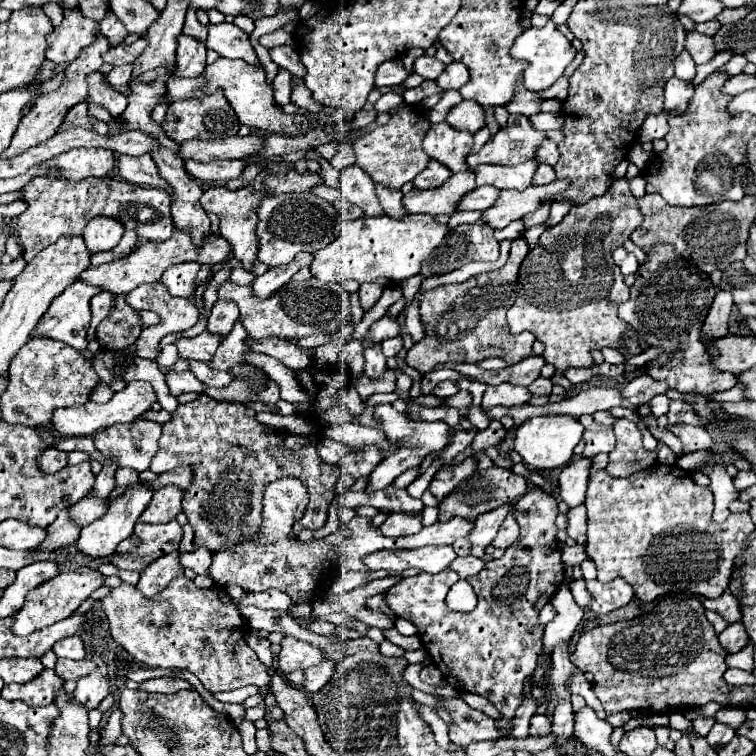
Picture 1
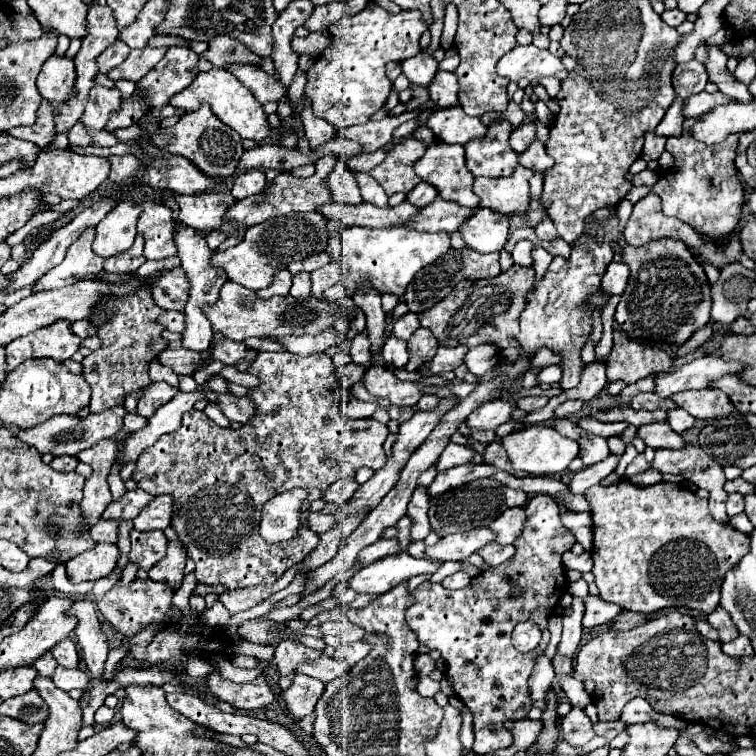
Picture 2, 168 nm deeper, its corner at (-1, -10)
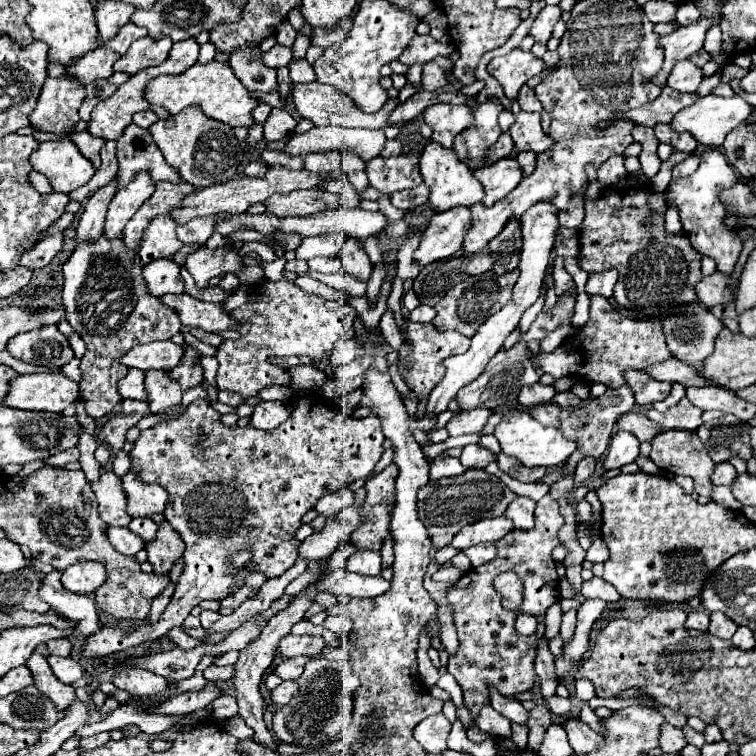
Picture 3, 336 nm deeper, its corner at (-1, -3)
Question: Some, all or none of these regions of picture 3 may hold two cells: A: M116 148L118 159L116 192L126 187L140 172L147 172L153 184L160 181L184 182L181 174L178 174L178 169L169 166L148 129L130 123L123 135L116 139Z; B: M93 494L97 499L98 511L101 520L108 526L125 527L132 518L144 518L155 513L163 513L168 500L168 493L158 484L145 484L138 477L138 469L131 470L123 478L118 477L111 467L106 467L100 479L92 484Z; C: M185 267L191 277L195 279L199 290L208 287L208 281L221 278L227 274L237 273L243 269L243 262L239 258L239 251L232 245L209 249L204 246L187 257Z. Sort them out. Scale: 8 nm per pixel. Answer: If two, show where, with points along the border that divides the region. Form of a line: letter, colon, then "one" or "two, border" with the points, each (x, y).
A: one
B: two, border (121, 478), (121, 485), (125, 493), (126, 512), (131, 518)
C: one

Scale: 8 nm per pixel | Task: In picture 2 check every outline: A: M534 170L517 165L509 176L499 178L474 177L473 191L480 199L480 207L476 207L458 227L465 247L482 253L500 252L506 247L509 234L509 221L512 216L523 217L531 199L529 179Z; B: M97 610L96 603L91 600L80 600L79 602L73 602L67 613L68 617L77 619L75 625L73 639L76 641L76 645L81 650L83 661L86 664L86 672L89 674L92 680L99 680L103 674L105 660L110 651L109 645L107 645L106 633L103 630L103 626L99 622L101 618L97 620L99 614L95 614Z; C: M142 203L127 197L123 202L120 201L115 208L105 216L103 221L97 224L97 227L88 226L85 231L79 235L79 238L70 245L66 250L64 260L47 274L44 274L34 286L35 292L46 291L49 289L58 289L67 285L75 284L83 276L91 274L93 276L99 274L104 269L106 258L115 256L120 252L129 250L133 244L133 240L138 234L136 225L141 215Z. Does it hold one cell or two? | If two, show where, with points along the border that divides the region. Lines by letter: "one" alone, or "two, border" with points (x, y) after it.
A: two, border (480, 207), (486, 207), (510, 216)
B: one
C: two, border (96, 227), (91, 246), (97, 254), (105, 258)

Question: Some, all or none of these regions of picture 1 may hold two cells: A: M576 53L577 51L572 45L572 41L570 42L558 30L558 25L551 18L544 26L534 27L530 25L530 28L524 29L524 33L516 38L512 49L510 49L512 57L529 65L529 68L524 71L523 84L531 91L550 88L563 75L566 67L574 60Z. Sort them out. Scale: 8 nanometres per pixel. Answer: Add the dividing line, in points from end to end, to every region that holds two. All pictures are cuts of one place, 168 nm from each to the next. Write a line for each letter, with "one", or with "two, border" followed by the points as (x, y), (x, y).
A: one

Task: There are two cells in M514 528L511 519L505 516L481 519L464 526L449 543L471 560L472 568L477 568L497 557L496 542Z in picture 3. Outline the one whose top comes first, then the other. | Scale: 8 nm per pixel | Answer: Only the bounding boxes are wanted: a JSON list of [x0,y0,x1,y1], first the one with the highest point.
[[449,516,513,551],[464,542,497,568]]

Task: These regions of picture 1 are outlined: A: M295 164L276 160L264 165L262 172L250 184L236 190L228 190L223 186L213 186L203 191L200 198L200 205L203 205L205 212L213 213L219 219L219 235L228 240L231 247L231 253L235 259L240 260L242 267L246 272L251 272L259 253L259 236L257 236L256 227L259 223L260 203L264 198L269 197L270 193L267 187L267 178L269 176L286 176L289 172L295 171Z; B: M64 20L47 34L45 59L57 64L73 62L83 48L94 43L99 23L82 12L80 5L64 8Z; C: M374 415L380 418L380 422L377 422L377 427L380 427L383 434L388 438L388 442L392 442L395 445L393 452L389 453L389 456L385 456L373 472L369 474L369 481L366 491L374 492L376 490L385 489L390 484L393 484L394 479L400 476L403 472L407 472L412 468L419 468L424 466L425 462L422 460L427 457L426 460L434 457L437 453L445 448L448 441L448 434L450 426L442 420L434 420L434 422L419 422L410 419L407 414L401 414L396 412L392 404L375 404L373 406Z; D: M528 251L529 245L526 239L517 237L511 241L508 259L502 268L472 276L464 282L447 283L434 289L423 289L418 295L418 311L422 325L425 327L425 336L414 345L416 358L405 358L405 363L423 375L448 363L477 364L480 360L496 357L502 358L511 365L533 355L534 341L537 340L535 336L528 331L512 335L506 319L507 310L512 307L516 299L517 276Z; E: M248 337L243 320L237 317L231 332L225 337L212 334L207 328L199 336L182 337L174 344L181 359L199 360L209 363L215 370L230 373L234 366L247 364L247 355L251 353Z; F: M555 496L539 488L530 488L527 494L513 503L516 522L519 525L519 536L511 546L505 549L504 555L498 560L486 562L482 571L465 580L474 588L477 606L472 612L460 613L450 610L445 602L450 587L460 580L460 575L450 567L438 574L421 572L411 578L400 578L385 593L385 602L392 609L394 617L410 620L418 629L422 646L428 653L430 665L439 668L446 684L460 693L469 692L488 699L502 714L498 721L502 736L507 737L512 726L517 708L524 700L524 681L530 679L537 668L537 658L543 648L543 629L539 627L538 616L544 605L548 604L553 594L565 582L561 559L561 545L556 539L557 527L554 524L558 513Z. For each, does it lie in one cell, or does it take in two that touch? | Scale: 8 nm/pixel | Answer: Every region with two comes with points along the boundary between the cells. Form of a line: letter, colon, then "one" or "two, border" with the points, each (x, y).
A: one
B: one
C: one
D: one
E: two, border (223, 337), (214, 355), (208, 362)
F: one

